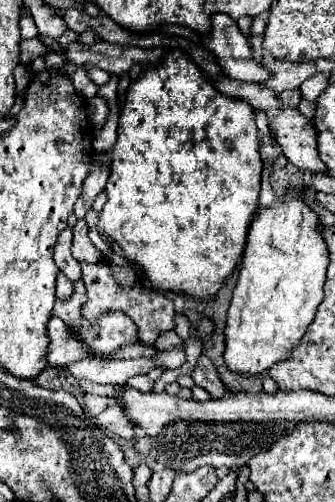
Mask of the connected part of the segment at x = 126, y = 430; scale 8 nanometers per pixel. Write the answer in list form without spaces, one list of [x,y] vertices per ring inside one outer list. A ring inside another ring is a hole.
[[[106,409],[96,419],[98,419],[98,423],[102,427],[106,427],[112,433],[116,433],[118,437],[122,437],[126,441],[134,441],[136,439],[134,427],[130,425],[130,421],[126,419],[126,415],[124,415],[122,409]]]

